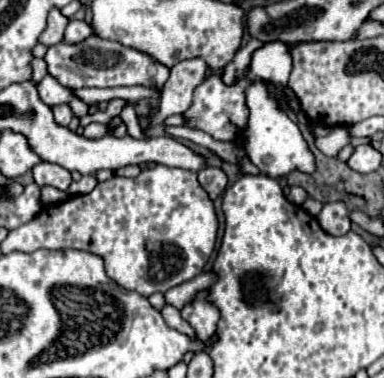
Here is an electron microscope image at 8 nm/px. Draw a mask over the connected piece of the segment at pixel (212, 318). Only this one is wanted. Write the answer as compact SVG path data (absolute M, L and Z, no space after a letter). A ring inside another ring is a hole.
M206 290L200 292L190 304L182 308L182 318L194 328L196 338L208 342L216 334L216 324L220 320L220 312L206 300Z

